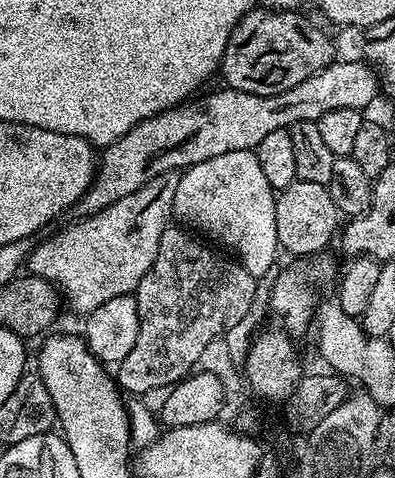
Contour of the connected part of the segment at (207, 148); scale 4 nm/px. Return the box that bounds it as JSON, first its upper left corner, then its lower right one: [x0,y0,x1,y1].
[75,60,379,218]

